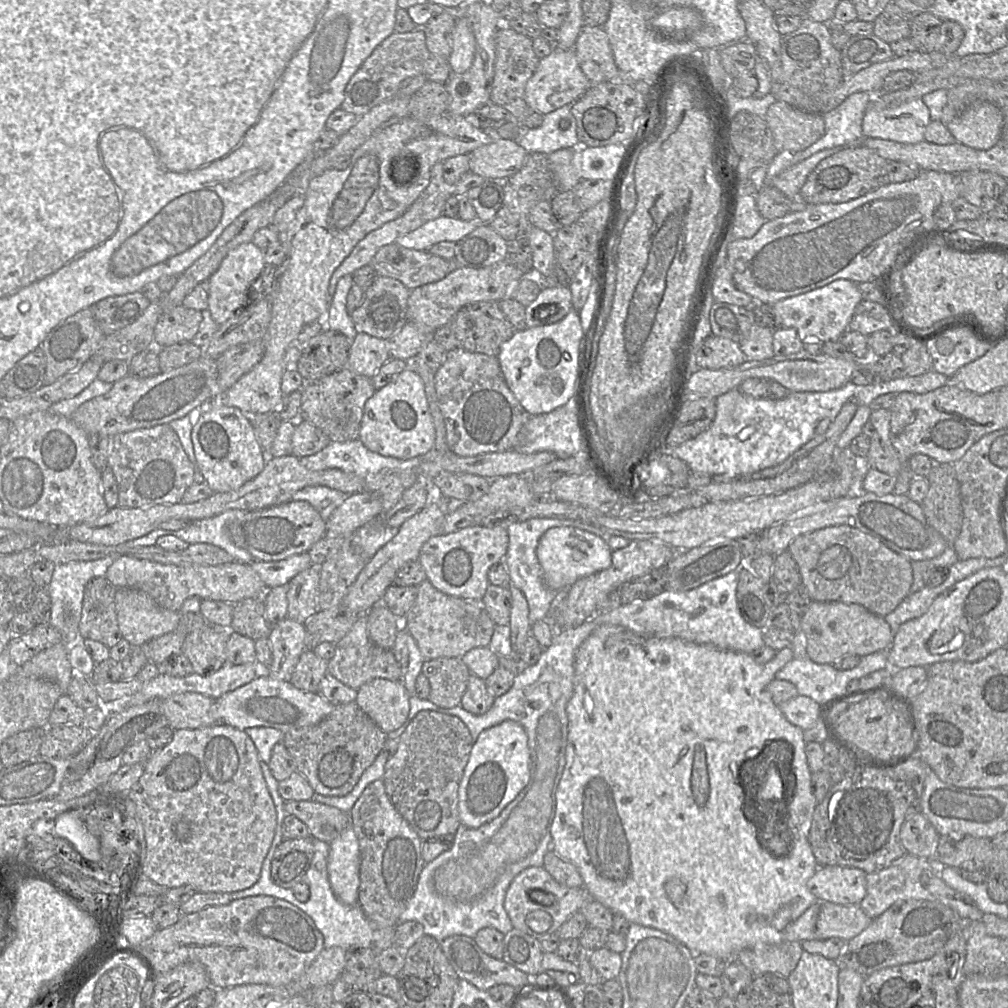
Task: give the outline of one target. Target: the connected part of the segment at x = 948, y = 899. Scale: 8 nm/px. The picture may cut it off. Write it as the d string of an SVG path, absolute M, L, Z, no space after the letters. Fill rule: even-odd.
M906 854L891 866L867 874L867 893L859 904L871 919L876 919L898 902L907 900L929 900L940 902L954 910L963 919L980 921L984 913L966 894L950 887L942 878L940 865L934 859Z

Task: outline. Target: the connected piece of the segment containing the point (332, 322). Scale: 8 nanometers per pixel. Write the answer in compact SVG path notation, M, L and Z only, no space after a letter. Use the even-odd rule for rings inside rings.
M344 275L339 279L336 291L323 319L325 328L339 330L352 342L357 335L357 331L355 330L351 315L346 309L346 301L348 292L353 284L352 275Z

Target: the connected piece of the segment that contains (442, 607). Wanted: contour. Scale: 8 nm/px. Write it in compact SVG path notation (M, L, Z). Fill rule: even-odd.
M428 579L419 584L417 590L416 601L402 619L402 626L414 637L426 660L462 658L473 648L489 646L496 624L479 602L444 594Z

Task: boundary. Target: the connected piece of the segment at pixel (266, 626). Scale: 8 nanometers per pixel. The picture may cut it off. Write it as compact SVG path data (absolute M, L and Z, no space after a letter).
M247 598L234 604L230 631L237 632L253 640L268 638L272 626L266 619L262 598Z

